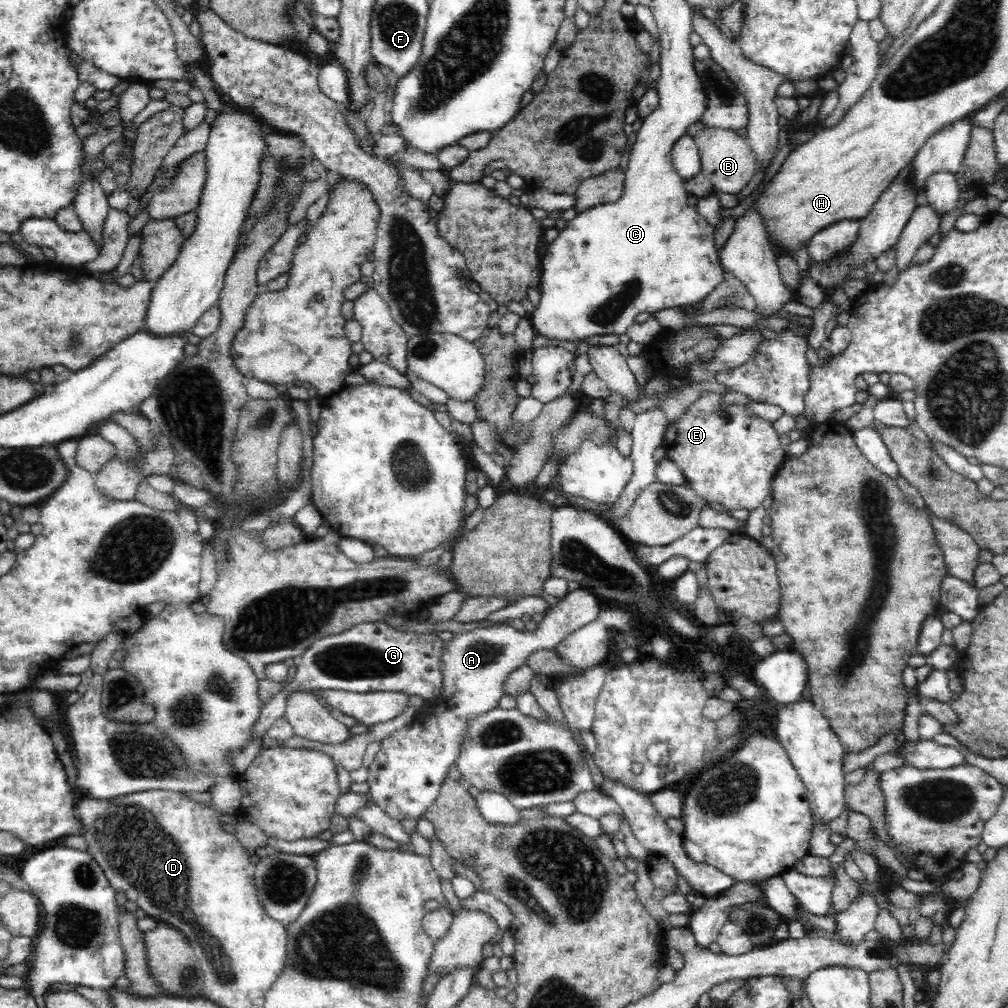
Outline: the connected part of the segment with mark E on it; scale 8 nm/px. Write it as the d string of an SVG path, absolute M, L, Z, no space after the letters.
M712 392L703 393L678 422L668 424L663 437L664 446L672 446L664 448L665 456L678 465L688 486L707 504L717 502L727 511L744 509L750 512L760 507L762 501L769 496L772 476L787 456L770 421L750 415L744 405L722 404L720 395Z

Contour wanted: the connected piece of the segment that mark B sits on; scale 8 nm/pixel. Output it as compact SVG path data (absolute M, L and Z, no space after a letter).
M705 127L698 133L693 138L700 151L701 171L710 179L717 191L734 195L740 192L757 171L755 157L743 133L721 127Z

